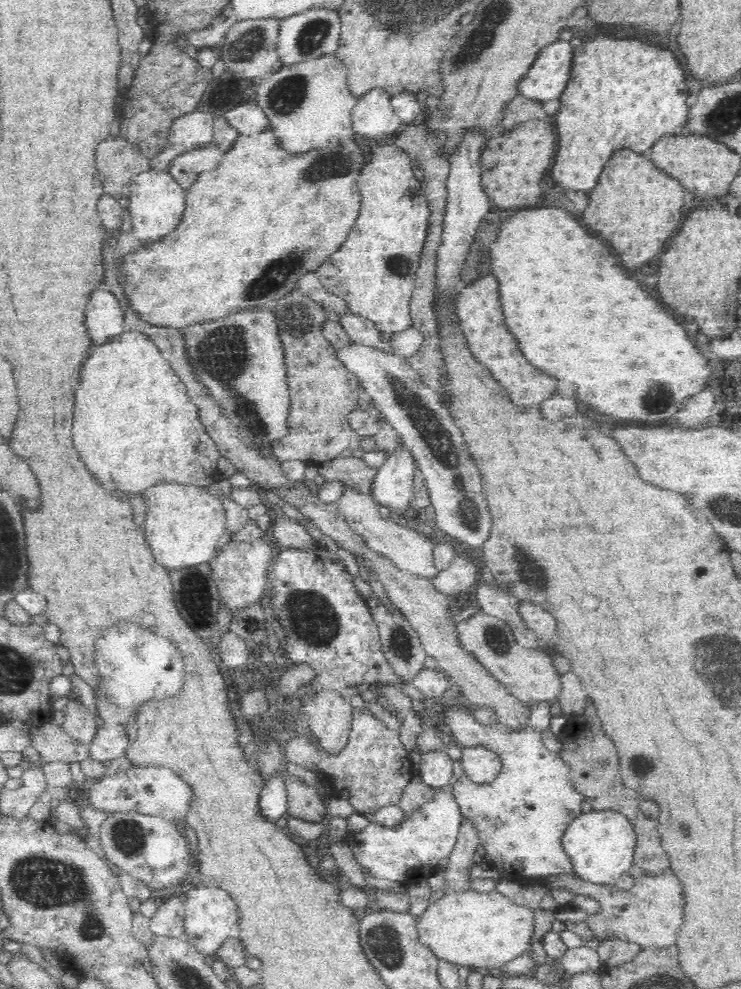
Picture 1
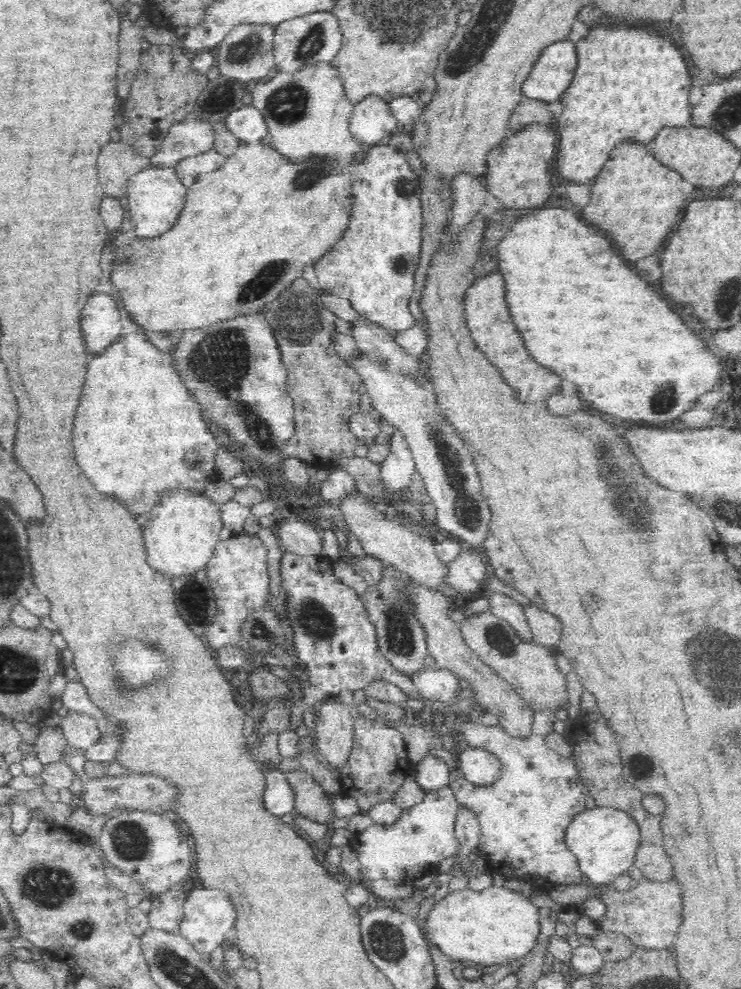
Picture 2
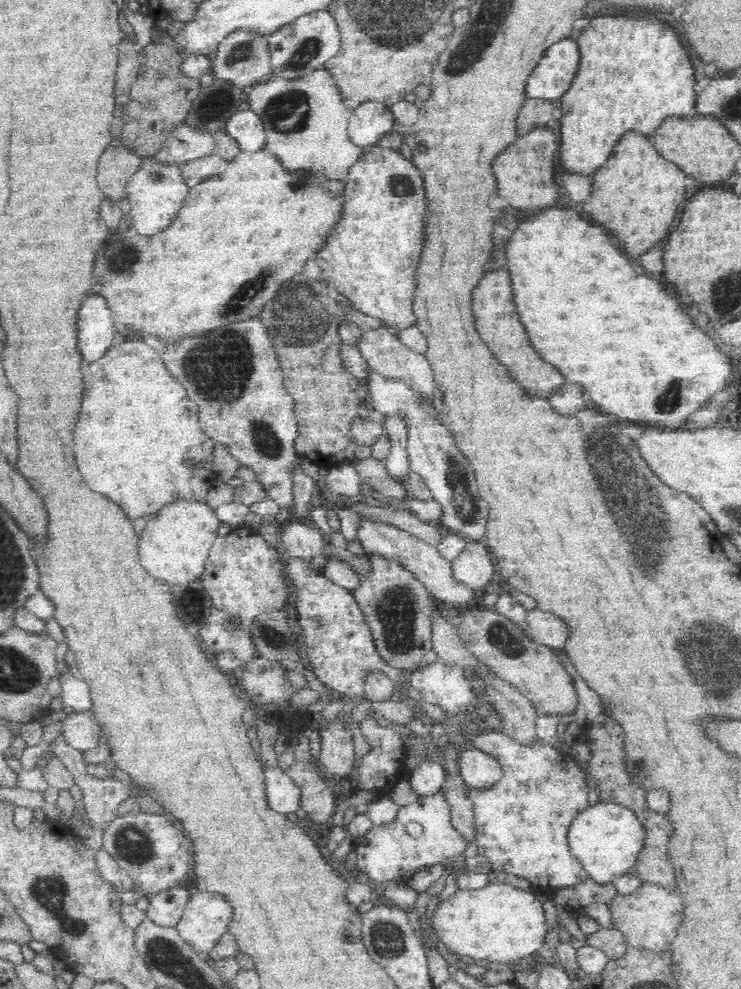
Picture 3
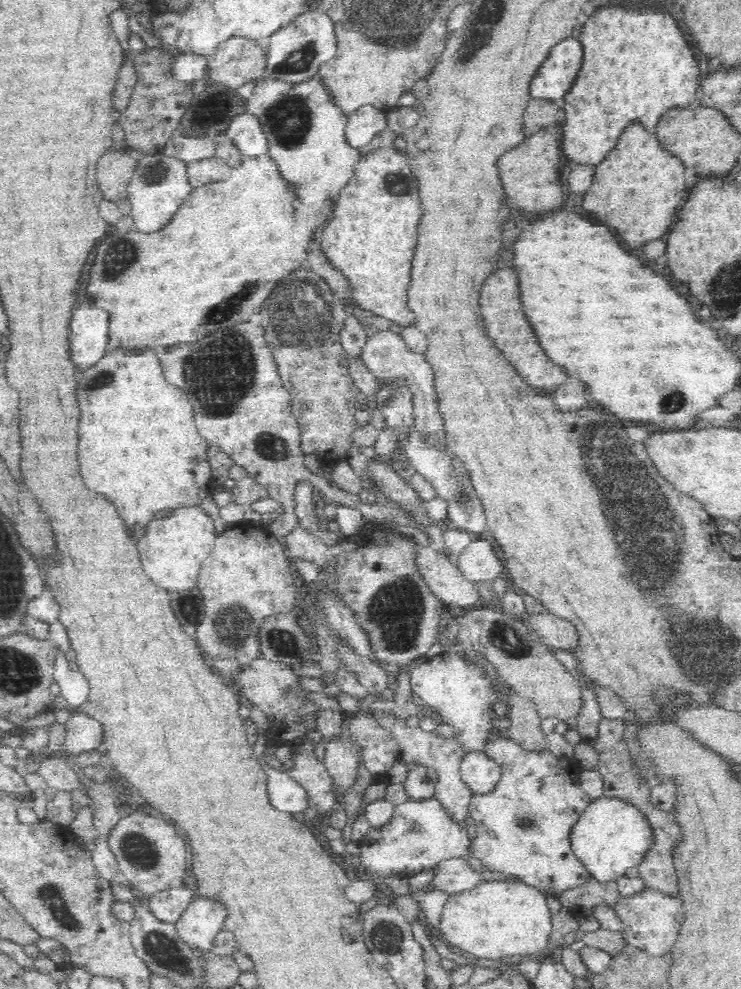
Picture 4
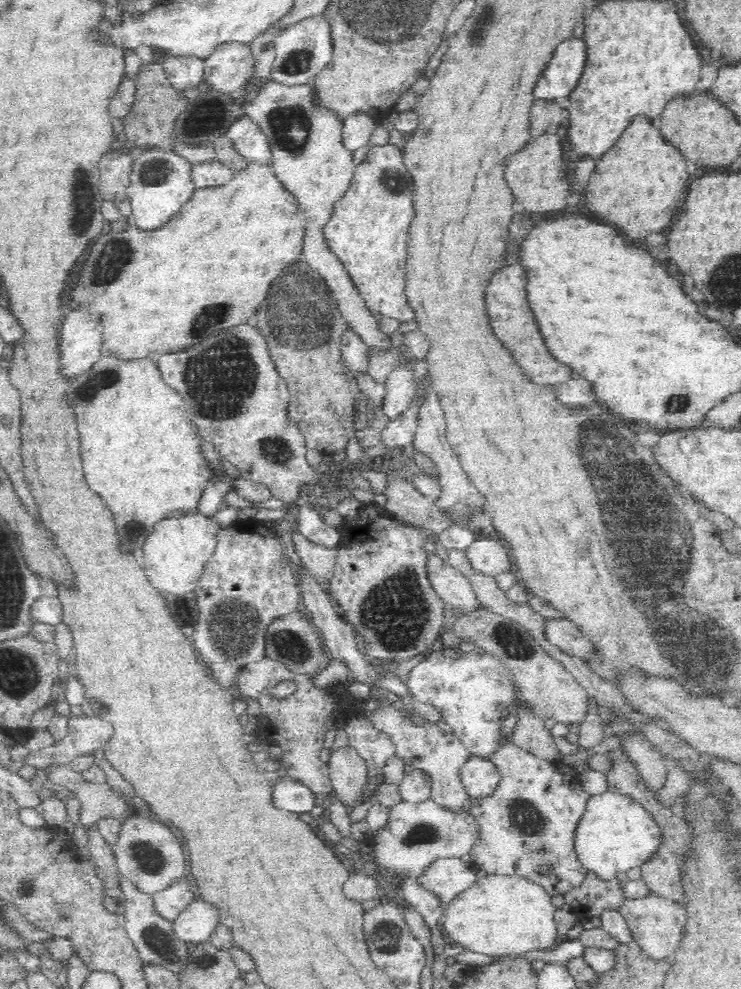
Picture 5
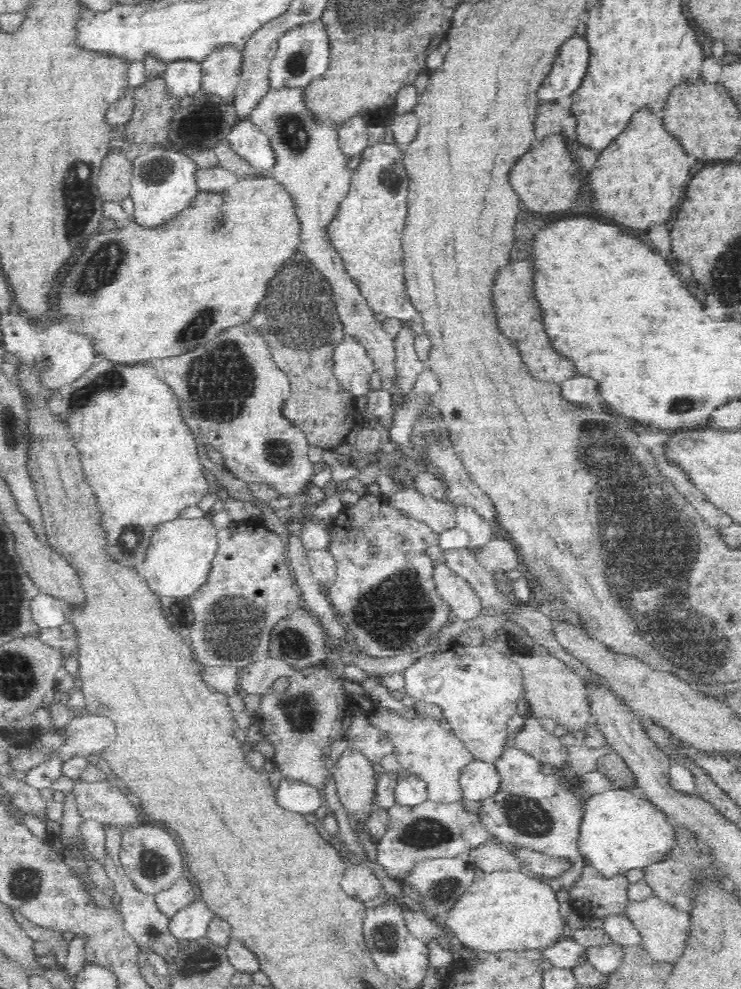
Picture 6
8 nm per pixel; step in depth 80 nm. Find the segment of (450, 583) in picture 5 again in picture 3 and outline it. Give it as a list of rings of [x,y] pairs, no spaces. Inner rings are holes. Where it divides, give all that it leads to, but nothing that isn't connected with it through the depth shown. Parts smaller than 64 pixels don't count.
[[[360,515],[360,517],[362,517],[362,524],[357,530],[356,537],[366,553],[377,552],[380,555],[400,559],[404,563],[404,567],[410,570],[426,586],[426,589],[433,594],[442,606],[462,610],[474,606],[479,600],[481,592],[472,589],[464,582],[459,582],[454,577],[452,561],[442,556],[437,547],[424,542],[414,534],[400,530],[392,524],[370,522],[363,516]]]

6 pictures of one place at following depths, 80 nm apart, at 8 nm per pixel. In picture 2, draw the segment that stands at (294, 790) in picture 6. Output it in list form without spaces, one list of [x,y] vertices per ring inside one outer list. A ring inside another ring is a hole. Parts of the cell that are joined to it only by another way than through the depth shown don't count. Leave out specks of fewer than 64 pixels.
[[[277,768],[265,773],[264,805],[270,813],[282,817],[295,810],[296,791],[284,772]]]

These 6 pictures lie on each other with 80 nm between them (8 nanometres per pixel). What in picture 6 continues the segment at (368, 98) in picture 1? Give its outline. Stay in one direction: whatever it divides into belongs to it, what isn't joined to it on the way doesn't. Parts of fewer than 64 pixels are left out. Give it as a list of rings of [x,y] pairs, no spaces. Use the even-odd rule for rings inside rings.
[[[354,116],[354,118],[346,120],[337,130],[339,147],[348,161],[354,156],[361,156],[369,145],[367,128],[368,126],[361,116]]]

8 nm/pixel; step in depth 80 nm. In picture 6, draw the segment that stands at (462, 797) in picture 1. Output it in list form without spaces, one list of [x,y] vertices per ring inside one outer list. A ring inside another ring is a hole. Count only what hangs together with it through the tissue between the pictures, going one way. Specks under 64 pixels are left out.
[[[512,745],[504,750],[500,760],[496,760],[495,767],[500,775],[498,792],[482,801],[478,812],[482,824],[494,833],[496,840],[473,848],[468,862],[486,874],[504,870],[532,874],[529,867],[521,864],[511,853],[514,847],[526,847],[548,856],[566,859],[572,863],[572,868],[562,876],[532,874],[532,877],[546,881],[558,893],[562,889],[570,890],[583,869],[584,858],[578,847],[578,838],[584,809],[581,808],[581,796],[563,789],[564,777],[542,773],[541,765],[539,760],[532,758],[526,751]]]

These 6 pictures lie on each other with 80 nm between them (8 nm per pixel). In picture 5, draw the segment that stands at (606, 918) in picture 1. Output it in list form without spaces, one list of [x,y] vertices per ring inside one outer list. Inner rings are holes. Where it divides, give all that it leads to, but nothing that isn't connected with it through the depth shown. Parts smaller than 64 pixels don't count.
[[[650,892],[648,896],[640,899],[626,899],[618,910],[634,934],[636,944],[642,951],[648,954],[650,959],[662,960],[673,958],[679,948],[682,930],[686,924],[686,908],[680,903],[674,902]]]

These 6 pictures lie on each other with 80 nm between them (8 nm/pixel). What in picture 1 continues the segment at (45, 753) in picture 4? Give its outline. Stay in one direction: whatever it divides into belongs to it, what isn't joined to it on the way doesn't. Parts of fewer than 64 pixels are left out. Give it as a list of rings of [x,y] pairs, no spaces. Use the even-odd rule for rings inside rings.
[[[69,702],[65,706],[64,723],[61,727],[77,742],[90,746],[98,734],[98,722],[89,709],[79,702]]]

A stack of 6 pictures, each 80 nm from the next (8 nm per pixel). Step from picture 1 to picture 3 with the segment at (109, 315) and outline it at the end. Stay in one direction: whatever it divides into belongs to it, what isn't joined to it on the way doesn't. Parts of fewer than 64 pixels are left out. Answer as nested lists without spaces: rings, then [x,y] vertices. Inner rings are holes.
[[[86,296],[76,320],[78,352],[82,362],[96,362],[117,341],[114,323],[106,302],[100,296]]]

